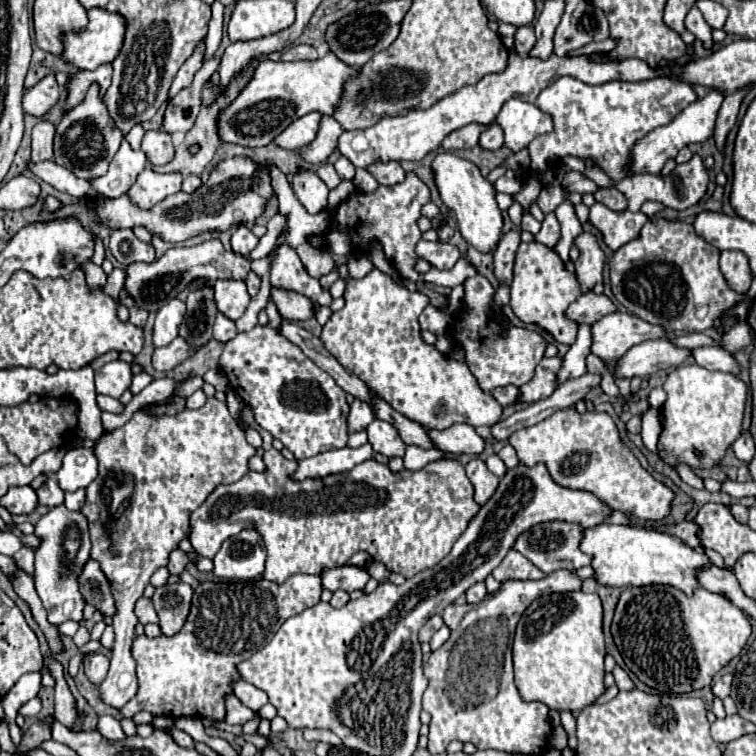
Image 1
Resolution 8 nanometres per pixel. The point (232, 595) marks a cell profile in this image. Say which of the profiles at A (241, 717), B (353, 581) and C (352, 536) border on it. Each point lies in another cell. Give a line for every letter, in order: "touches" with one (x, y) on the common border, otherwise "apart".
A: touches (224, 704)
B: touches (320, 582)
C: touches (289, 576)

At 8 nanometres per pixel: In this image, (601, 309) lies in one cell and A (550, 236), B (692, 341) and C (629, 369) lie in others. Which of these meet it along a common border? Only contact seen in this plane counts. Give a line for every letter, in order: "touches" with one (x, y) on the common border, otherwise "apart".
A: apart
B: apart
C: apart

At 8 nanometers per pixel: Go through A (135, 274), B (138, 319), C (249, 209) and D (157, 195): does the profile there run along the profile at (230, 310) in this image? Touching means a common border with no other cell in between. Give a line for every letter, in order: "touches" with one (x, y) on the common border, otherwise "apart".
A: touches (229, 279)
B: apart
C: apart
D: apart

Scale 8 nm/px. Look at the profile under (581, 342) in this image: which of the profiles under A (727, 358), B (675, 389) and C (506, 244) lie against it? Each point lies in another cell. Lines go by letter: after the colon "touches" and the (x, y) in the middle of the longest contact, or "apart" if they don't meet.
A: apart
B: apart
C: apart

